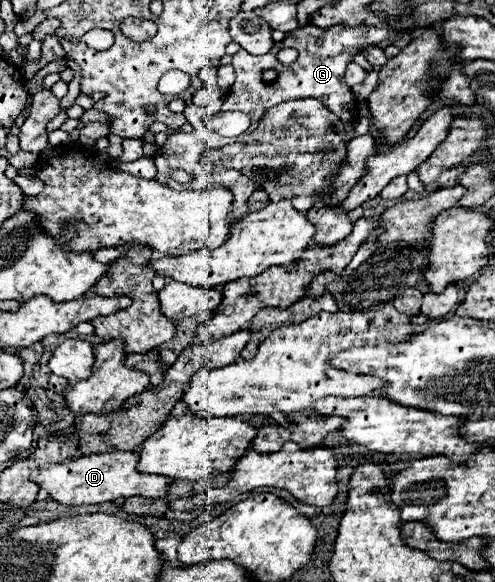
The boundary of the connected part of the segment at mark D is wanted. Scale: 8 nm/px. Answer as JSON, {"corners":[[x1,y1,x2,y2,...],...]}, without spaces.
{"corners":[[111,450,105,454,79,456,65,462,49,464,33,470,31,480,45,488,49,496,61,504,81,506,81,504,99,504,99,502,115,502,119,498,129,496,147,496,147,498,163,498,167,496,169,480,161,474,141,474,137,470,139,454,137,452,121,452]]}

